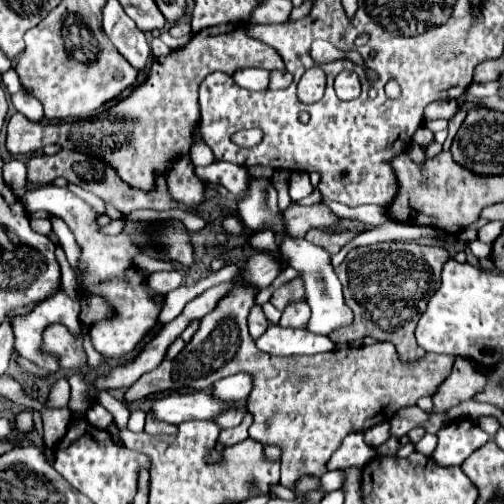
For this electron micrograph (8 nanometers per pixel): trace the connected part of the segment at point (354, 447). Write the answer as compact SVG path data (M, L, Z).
M349 433L343 439L343 443L339 445L339 449L327 461L327 471L347 469L347 467L359 467L359 469L363 469L375 457L377 457L377 453L375 453L373 447L369 447L363 441L363 433Z

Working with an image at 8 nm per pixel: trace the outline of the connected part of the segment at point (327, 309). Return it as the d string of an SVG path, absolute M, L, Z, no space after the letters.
M287 235L283 239L281 251L285 251L285 255L289 255L289 265L297 271L301 271L301 279L305 281L305 291L307 291L307 303L311 307L311 319L305 325L307 331L311 333L319 333L319 335L327 335L343 325L349 325L353 321L353 313L349 311L349 307L343 301L343 293L341 293L341 281L337 279L331 263L329 263L329 253L309 241L305 241L303 237L291 237Z

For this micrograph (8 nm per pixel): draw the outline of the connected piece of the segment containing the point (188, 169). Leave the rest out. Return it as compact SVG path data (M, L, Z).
M189 157L181 159L173 171L167 175L169 191L173 193L173 199L185 203L185 205L199 205L205 197L205 183L195 175L193 163Z

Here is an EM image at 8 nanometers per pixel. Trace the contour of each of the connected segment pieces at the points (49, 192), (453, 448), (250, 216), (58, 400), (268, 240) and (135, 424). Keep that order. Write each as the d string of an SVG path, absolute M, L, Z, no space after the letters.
M45 185L41 189L35 191L27 191L23 195L23 205L27 211L49 211L57 217L61 217L69 229L73 231L77 243L81 245L81 287L79 293L81 295L91 295L97 293L101 297L105 297L117 311L115 319L109 321L101 321L91 325L91 343L93 347L109 359L119 359L131 351L135 351L139 347L139 343L143 341L143 337L157 325L157 315L161 311L161 307L157 307L157 303L153 303L153 291L149 289L147 281L139 275L137 267L133 265L133 257L139 253L139 249L135 247L131 235L117 235L117 237L105 237L99 233L99 227L95 225L95 217L97 213L85 203L81 201L77 195L73 195L67 187L55 187L55 185Z
M451 423L439 431L439 445L433 453L433 461L443 467L451 465L463 465L463 461L483 447L487 441L491 441L481 427L475 423Z
M251 179L251 191L245 199L237 201L239 215L245 225L259 231L263 225L271 225L271 231L285 233L283 215L277 209L277 191L267 179Z
M65 378L59 379L54 386L48 397L45 400L45 404L50 408L61 408L68 404L70 397L70 385Z
M271 231L253 233L253 235L245 237L245 239L247 239L247 241L251 243L251 247L255 247L255 249L263 249L263 251L275 251L275 249L277 249L277 245L275 245L275 241L273 241Z
M131 409L131 415L129 415L129 427L133 431L141 431L145 425L145 411L143 409Z

